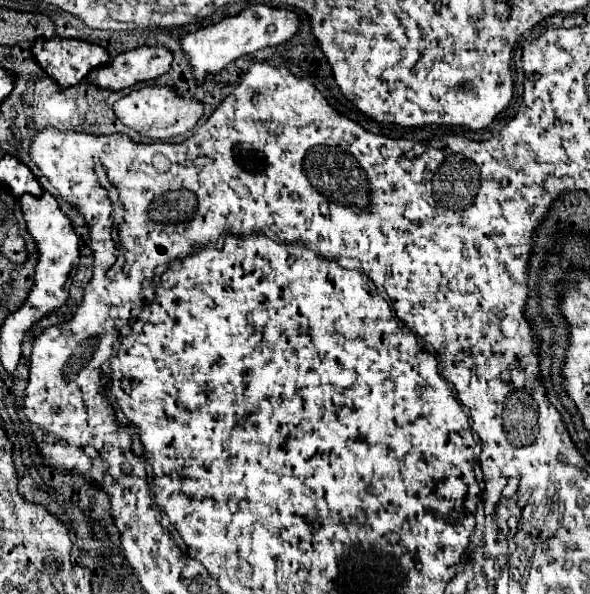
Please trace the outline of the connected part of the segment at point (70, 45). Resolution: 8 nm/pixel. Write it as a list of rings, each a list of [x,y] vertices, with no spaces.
[[[50,38],[32,44],[34,58],[58,84],[72,86],[86,78],[94,68],[108,64],[108,50],[78,38]]]

